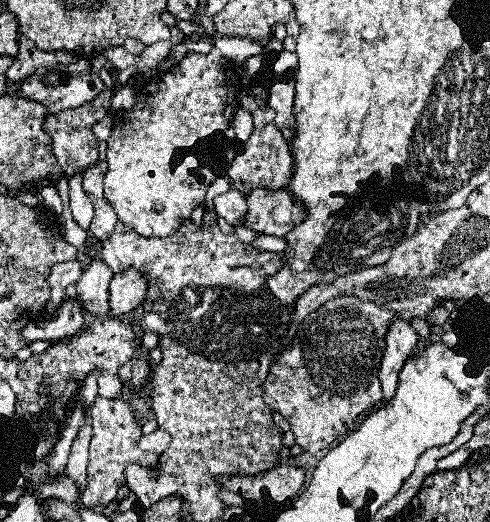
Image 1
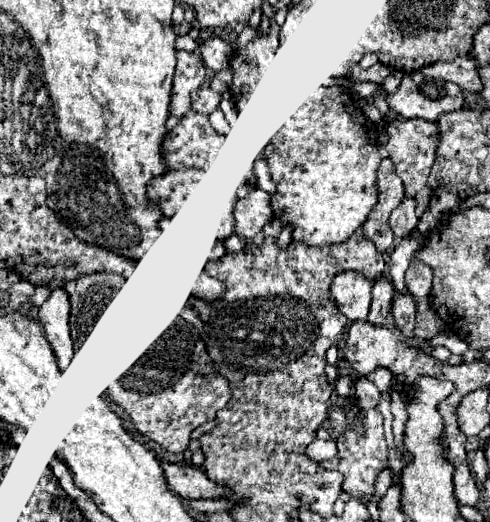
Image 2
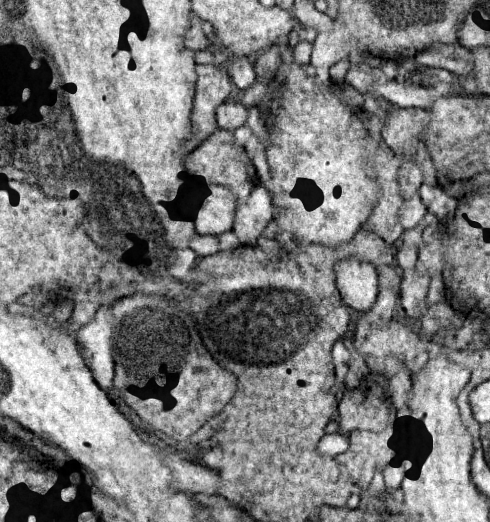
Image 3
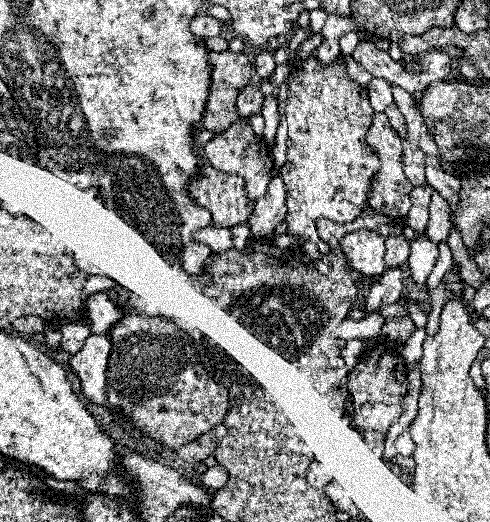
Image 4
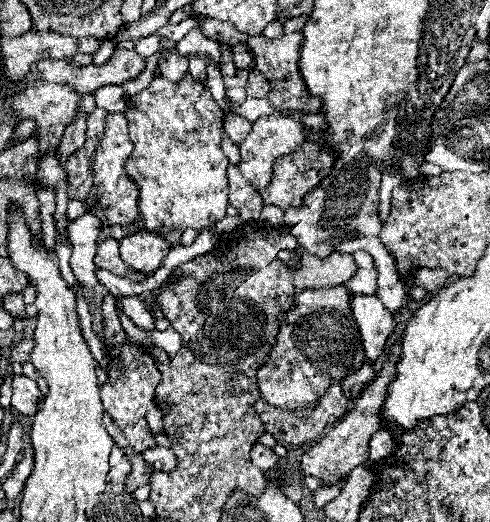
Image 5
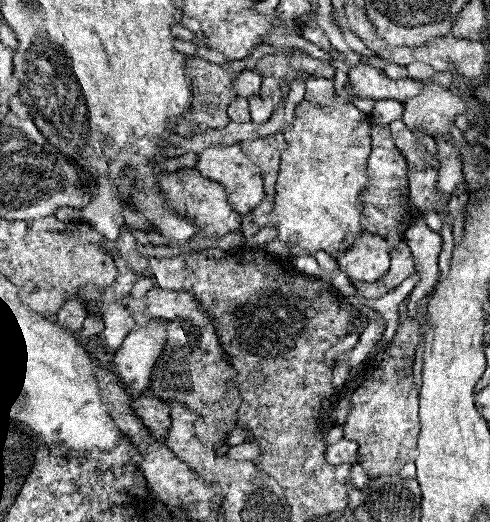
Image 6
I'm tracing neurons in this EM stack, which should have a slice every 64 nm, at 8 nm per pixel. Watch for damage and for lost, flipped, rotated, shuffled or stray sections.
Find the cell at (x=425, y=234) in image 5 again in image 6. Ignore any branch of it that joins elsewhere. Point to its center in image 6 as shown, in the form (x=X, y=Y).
(x=48, y=259)

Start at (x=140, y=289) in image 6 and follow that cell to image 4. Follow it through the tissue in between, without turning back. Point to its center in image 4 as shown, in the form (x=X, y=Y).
(x=102, y=312)

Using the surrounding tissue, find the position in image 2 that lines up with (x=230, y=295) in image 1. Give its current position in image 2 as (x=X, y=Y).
(x=261, y=303)

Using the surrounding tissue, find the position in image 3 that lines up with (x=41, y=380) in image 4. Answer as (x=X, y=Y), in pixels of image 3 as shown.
(x=54, y=349)

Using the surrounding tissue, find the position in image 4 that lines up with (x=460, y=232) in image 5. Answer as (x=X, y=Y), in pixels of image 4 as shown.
(x=0, y=277)

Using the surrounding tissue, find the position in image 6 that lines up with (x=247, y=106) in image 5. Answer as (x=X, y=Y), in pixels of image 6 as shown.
(x=250, y=129)

